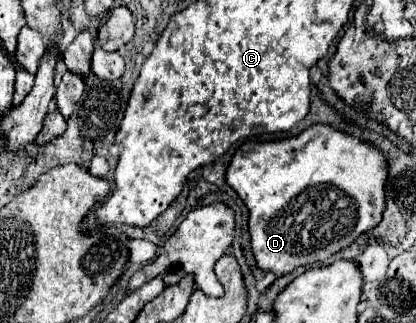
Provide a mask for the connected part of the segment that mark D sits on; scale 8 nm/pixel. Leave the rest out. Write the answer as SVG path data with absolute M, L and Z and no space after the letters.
M313 124L293 138L243 142L233 156L225 178L249 208L251 246L259 268L283 276L297 266L325 262L335 252L353 244L357 236L375 228L385 210L387 176L385 158L377 148L373 148L373 144L365 144L363 140L335 130L329 124Z

